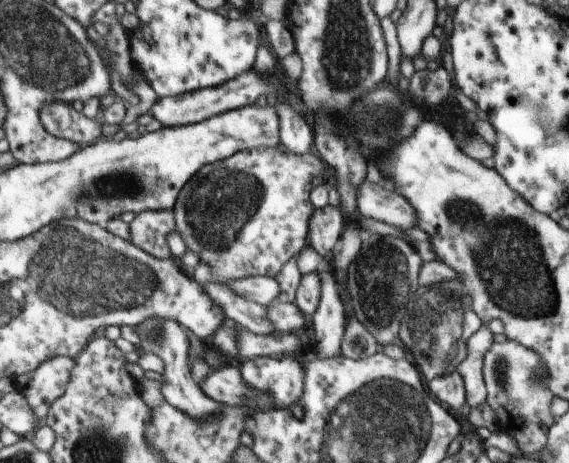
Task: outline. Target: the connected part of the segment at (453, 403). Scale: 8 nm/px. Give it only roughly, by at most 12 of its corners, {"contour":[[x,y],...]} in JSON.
{"contour":[[454,373],[427,384],[448,409],[467,400],[464,378]]}

